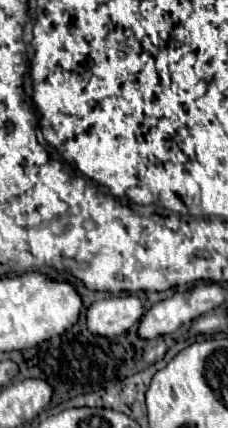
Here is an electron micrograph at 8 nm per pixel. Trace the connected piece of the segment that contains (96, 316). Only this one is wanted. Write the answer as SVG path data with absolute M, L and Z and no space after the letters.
M136 296L104 298L86 310L86 326L96 336L118 336L138 324L142 314L142 300Z

